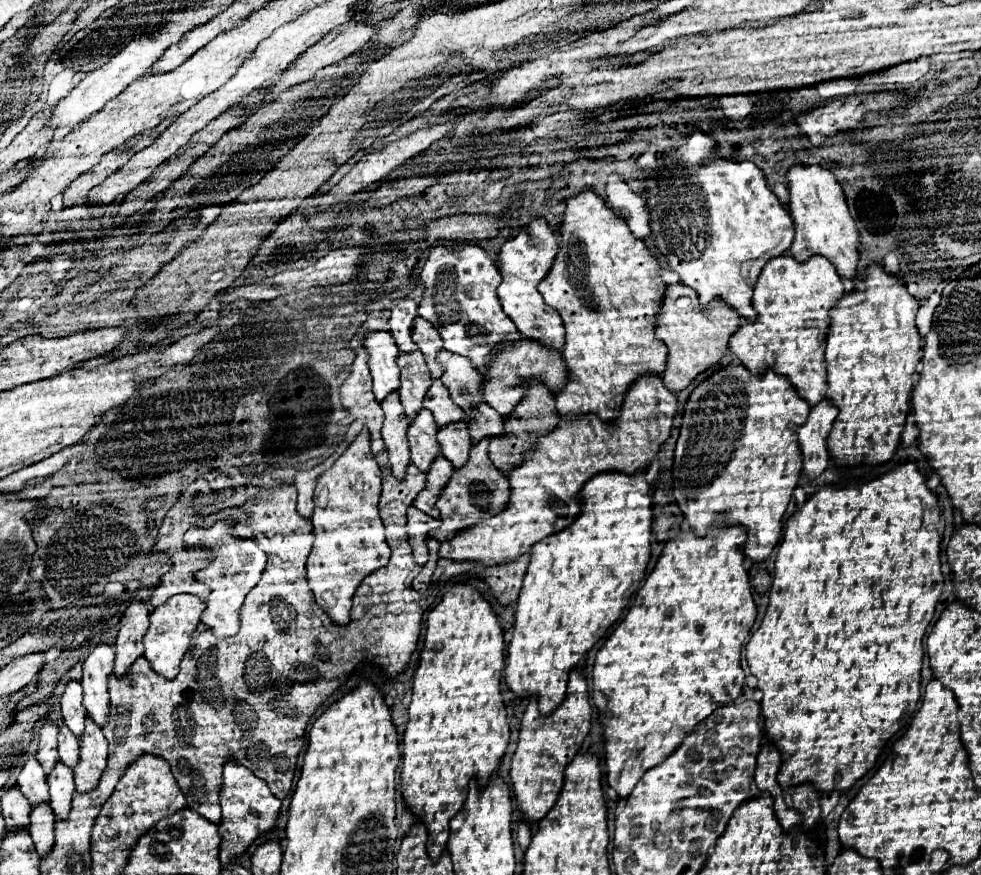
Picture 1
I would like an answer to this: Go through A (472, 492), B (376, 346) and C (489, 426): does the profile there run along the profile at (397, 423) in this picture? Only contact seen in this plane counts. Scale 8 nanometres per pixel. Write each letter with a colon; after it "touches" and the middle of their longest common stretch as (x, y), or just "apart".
A: apart
B: touches (387, 396)
C: apart

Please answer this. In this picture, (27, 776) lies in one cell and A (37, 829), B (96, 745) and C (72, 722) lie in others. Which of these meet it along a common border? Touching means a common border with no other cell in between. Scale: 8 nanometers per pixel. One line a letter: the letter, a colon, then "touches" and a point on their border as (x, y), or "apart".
A: touches (40, 804)
B: apart
C: apart

